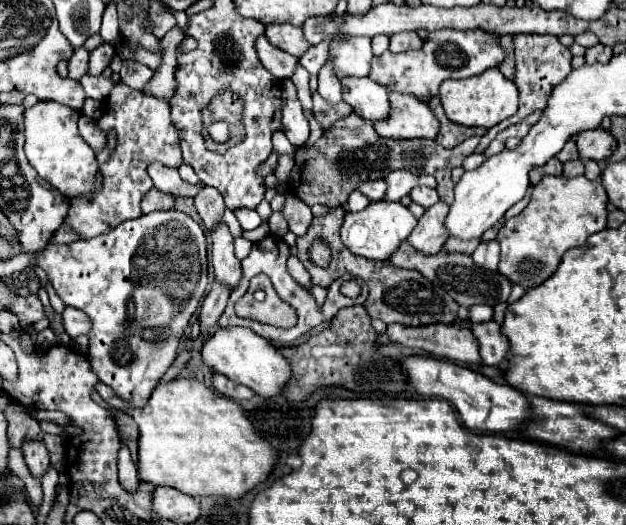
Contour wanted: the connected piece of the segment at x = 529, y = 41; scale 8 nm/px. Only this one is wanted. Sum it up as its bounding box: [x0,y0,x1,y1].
[476,35,572,153]

